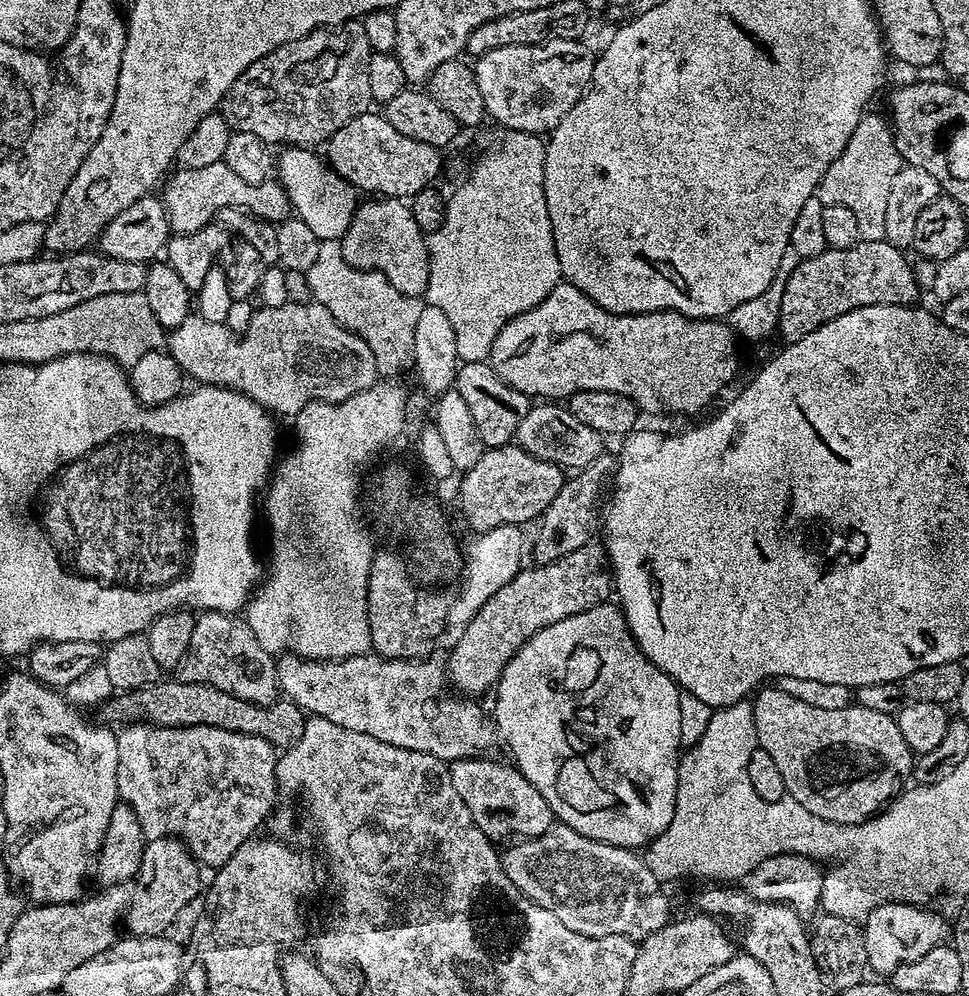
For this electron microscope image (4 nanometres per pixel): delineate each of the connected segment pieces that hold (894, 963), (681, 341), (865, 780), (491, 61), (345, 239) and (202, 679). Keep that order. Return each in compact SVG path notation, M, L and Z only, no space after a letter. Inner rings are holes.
M884 904L874 909L872 921L867 925L869 928L863 929L868 968L871 971L890 974L900 964L919 960L926 955L939 941L936 940L940 936L939 914L936 910L924 914L924 906L920 904Z
M561 282L546 294L538 306L526 310L509 320L505 328L500 331L498 338L494 338L494 346L490 363L492 369L500 376L508 376L506 383L512 380L511 386L514 390L523 392L529 398L567 398L573 392L609 392L610 394L623 396L631 401L641 413L648 416L696 416L703 408L712 404L712 399L735 378L740 372L740 352L736 349L738 337L731 325L720 318L697 318L684 312L673 312L661 310L659 312L608 312L602 306L598 306L582 290L578 290L573 284Z
M779 686L768 687L761 687L751 701L754 740L759 751L761 748L772 759L788 791L785 793L791 799L823 820L835 824L860 824L875 816L897 795L901 785L900 772L896 767L903 756L909 755L909 750L895 719L888 712L878 714L872 706L821 710L819 706L810 706L810 702L802 702L802 698L794 698L794 694L786 694Z
M570 39L543 40L541 44L526 46L498 46L475 57L475 80L478 94L482 94L485 113L491 119L493 116L501 129L509 132L551 133L583 95L585 85L592 78L595 57L595 51L592 52L583 41Z
M397 197L372 198L357 207L347 232L340 239L339 249L346 262L364 271L378 271L396 290L404 295L421 297L428 286L428 252L426 238L418 222L414 221L411 207Z
M201 611L188 633L186 658L175 666L175 679L181 680L183 684L209 684L245 704L268 706L277 699L277 667L274 656L266 652L254 630L250 630L247 619L226 612ZM208 648L212 648L212 656L216 656L216 660L208 660ZM212 664L216 664L216 668L212 668Z

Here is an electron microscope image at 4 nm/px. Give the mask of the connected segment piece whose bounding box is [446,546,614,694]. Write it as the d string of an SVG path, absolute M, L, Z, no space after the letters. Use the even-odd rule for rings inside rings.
M577 547L576 551L567 553L560 560L544 567L525 567L474 614L474 618L471 619L462 636L451 645L452 653L449 654L448 666L446 665L447 679L449 681L452 679L464 691L461 693L476 694L472 692L480 692L483 688L491 689L500 679L502 669L508 665L513 654L523 646L525 640L529 640L538 630L542 630L554 622L562 622L571 616L583 616L591 613L593 611L591 608L595 604L610 596L614 588L614 581L606 567L605 553L599 547L597 547L598 549L586 547Z

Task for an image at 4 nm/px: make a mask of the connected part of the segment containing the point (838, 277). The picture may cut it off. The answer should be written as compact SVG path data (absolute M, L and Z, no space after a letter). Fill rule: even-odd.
M856 242L853 248L835 248L829 246L822 254L805 256L800 265L788 276L784 289L780 292L780 309L774 315L774 328L780 332L784 344L794 344L811 332L818 332L823 324L846 314L850 310L858 310L862 306L878 306L879 304L915 305L920 296L921 285L918 278L903 260L901 249L892 247L887 242Z

